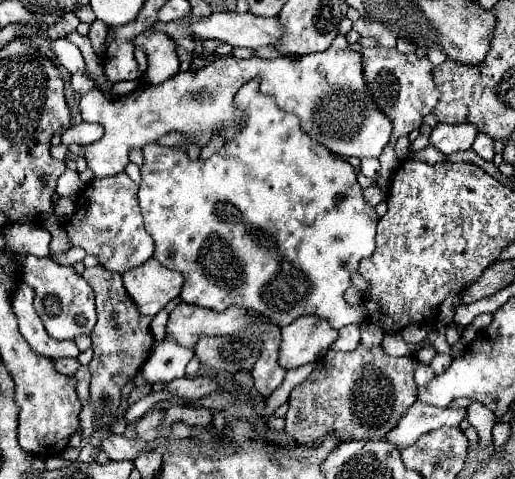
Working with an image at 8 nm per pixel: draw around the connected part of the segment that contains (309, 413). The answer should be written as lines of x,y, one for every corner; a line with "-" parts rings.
358,346
354,352
336,352
328,350
322,358
320,372
318,368
312,372
312,376
296,386
290,394
290,408
285,415
285,431
298,442
298,444
314,444
320,442
324,434
338,432
338,436
350,438
350,432
354,432
354,440
380,440
386,436
386,432
396,424
398,416
414,404
418,388
414,382
414,368
418,360
412,356
392,358
382,352
380,346
368,350
364,346

